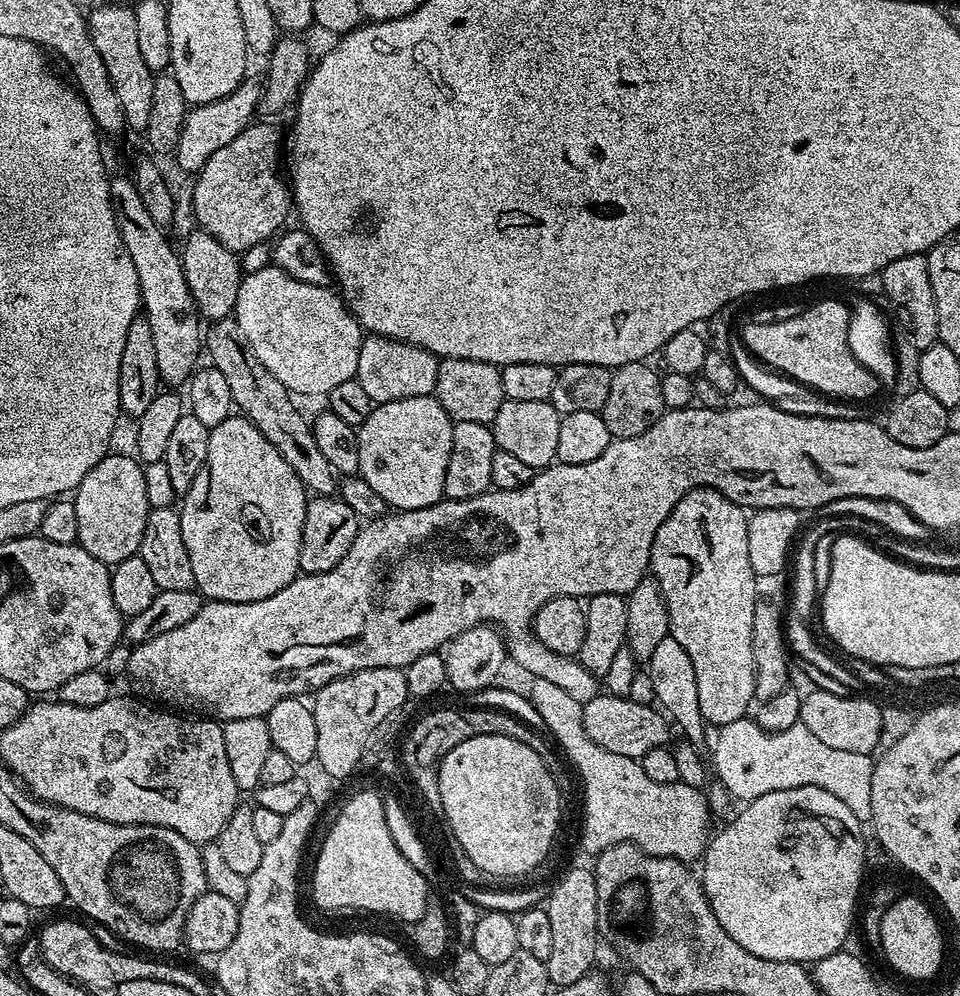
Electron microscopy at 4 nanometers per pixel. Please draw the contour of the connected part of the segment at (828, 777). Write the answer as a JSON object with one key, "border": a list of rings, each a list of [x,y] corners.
{"border":[[[744,717],[742,719],[736,719],[734,722],[721,725],[717,732],[719,733],[717,734],[716,740],[714,742],[714,750],[712,752],[712,760],[710,756],[710,762],[715,777],[716,774],[718,776],[717,781],[723,787],[725,787],[725,789],[727,789],[728,793],[733,799],[738,800],[738,798],[740,798],[740,801],[747,802],[753,800],[756,797],[761,797],[762,794],[773,793],[774,790],[797,789],[798,786],[816,786],[818,789],[828,790],[830,794],[846,803],[846,806],[848,806],[850,810],[853,811],[854,816],[858,818],[862,824],[866,824],[871,821],[872,811],[870,810],[870,785],[871,779],[873,778],[874,760],[870,754],[855,754],[849,752],[848,750],[831,749],[830,746],[825,746],[822,742],[819,742],[818,738],[814,738],[814,736],[810,734],[809,730],[807,730],[807,728],[805,728],[804,724],[802,723],[797,723],[794,726],[788,728],[788,730],[770,733],[761,729],[761,727],[759,727],[757,722],[755,722],[753,719]]]}

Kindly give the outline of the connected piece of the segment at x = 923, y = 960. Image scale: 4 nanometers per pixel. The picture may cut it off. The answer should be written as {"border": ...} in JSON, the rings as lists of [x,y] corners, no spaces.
{"border":[[[901,895],[882,914],[882,930],[880,931],[879,951],[884,951],[888,964],[900,976],[909,976],[912,980],[928,980],[940,972],[944,964],[944,932],[932,913],[932,908],[924,900],[916,896]]]}

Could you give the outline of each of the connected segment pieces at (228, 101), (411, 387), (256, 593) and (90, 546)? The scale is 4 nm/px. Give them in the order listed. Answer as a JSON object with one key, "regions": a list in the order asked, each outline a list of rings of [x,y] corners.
{"regions":[[[[245,77],[230,94],[220,98],[216,102],[195,105],[189,109],[184,118],[182,134],[179,135],[178,146],[176,147],[174,159],[179,166],[189,174],[198,172],[207,157],[221,146],[226,146],[231,139],[236,138],[241,130],[247,128],[252,114],[257,113],[260,103],[262,84],[252,78]]],[[[365,335],[360,342],[358,370],[355,380],[362,382],[373,405],[398,402],[402,398],[418,398],[435,393],[440,360],[424,348],[392,340],[388,336]]],[[[233,414],[226,422],[214,426],[208,433],[206,462],[202,470],[198,470],[198,478],[194,478],[190,490],[183,493],[178,508],[182,542],[186,542],[186,554],[190,554],[190,567],[194,570],[194,582],[201,597],[235,604],[262,602],[262,598],[278,594],[278,590],[301,575],[302,526],[309,499],[304,484],[286,458],[266,442],[251,422]]],[[[109,454],[103,456],[82,478],[82,482],[74,489],[74,499],[78,510],[78,543],[85,548],[94,558],[98,558],[104,564],[115,566],[126,558],[137,555],[142,542],[142,530],[146,530],[146,518],[150,511],[146,498],[146,478],[141,461],[135,455],[115,456]]]]}

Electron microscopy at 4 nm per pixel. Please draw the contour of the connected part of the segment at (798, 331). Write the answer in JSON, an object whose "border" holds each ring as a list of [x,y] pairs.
{"border":[[[820,300],[817,304],[808,304],[804,312],[796,318],[787,319],[786,322],[775,322],[769,325],[756,325],[751,322],[745,323],[744,329],[739,329],[738,336],[744,339],[744,344],[761,360],[768,364],[769,369],[777,368],[783,373],[790,374],[805,382],[805,389],[814,392],[825,392],[826,394],[838,394],[847,396],[853,402],[868,400],[878,391],[878,383],[874,374],[862,366],[854,354],[851,353],[847,341],[847,322],[849,316],[849,305],[840,300]]]}

